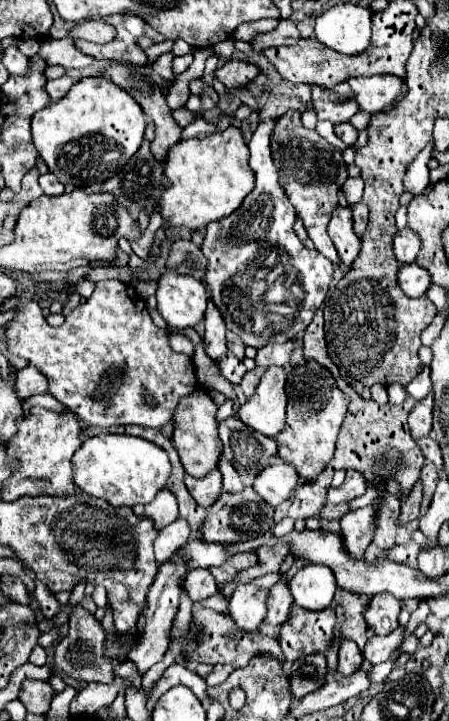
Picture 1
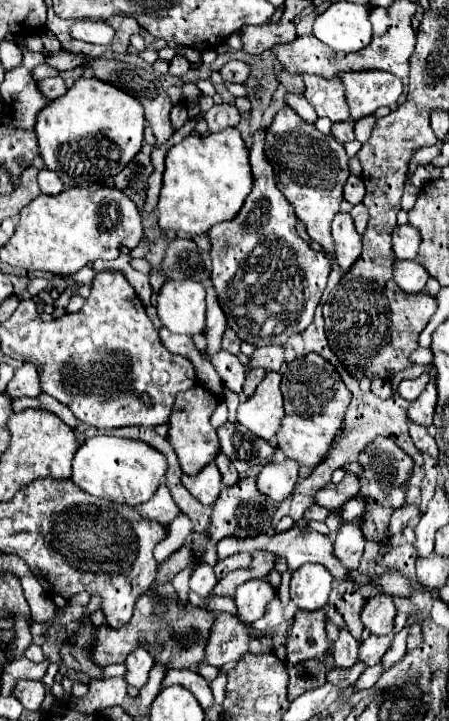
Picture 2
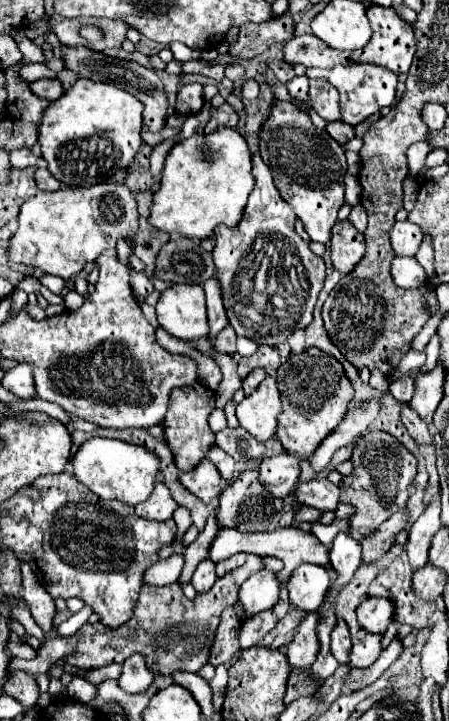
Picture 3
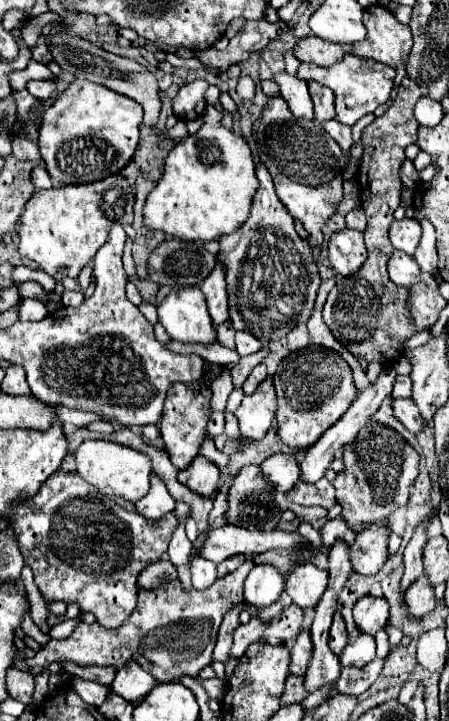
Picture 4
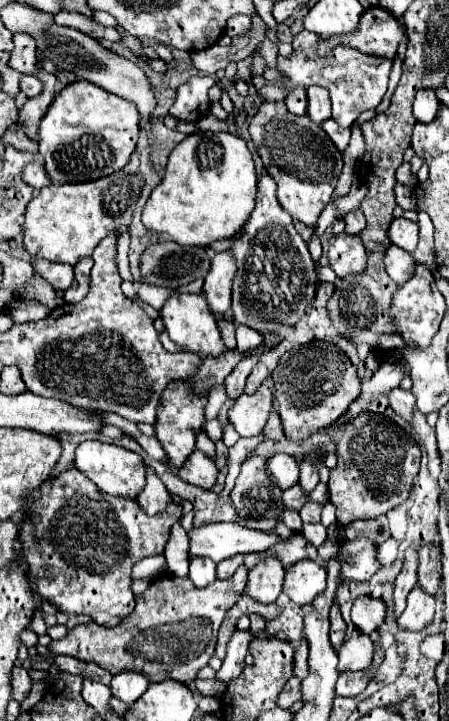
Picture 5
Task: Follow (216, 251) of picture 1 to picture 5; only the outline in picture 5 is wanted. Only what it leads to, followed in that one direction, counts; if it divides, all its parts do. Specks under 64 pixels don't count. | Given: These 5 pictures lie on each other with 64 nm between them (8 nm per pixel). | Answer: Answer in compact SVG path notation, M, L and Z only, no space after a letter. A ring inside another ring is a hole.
M266 172L258 176L256 208L244 226L244 234L232 242L232 252L238 262L232 286L236 324L246 324L260 334L278 332L282 326L294 326L316 292L316 272L308 246L296 232L292 216L278 204L276 182Z

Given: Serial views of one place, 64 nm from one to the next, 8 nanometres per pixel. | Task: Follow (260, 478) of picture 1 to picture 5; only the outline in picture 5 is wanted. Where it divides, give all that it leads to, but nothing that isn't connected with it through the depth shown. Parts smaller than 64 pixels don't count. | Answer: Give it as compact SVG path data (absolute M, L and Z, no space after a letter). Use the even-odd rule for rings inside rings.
M274 454L268 458L268 474L280 490L286 490L298 482L298 462L290 454Z

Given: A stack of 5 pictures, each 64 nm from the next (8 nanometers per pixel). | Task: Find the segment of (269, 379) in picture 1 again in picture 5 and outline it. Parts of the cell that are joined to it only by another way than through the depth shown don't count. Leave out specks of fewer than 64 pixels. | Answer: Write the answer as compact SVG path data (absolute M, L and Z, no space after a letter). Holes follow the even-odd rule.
M262 384L256 394L242 394L228 410L228 420L240 436L256 436L264 430L272 408L272 392Z

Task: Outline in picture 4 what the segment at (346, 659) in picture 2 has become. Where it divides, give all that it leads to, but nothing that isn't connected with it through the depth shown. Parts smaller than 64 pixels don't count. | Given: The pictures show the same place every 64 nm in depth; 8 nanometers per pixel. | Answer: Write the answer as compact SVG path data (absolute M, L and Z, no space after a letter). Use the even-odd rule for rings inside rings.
M336 610L334 620L332 620L332 628L330 628L330 648L332 648L334 654L340 654L346 644L348 644L346 626L344 626L344 620L342 620L340 612Z

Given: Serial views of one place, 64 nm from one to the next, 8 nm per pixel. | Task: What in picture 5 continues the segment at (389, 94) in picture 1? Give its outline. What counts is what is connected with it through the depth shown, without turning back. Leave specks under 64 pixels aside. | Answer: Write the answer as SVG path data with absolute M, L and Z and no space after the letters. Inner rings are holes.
M302 30L294 34L292 40L292 54L290 56L278 56L276 70L282 74L282 82L272 82L266 80L262 88L258 88L258 96L264 102L280 102L288 96L288 92L294 86L324 86L330 92L330 102L332 102L332 120L336 120L342 128L348 128L356 122L356 118L370 108L376 108L388 88L388 76L392 68L392 60L380 58L380 56L370 56L362 54L356 48L338 44L330 54L320 56L318 54L318 42L320 34Z

